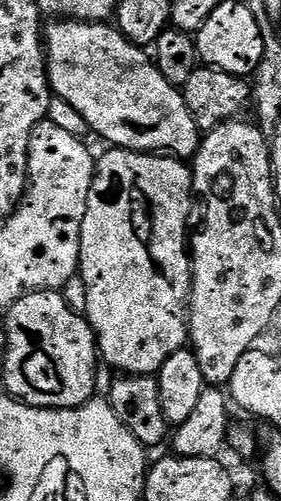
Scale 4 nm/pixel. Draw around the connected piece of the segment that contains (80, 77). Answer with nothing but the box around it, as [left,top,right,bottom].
[45,19,201,159]

